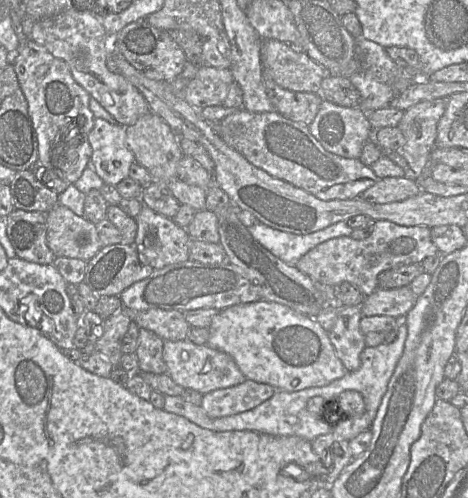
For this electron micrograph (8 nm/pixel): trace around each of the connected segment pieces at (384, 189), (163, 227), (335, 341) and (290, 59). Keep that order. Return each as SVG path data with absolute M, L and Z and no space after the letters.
M386 177L379 179L373 186L363 191L357 198L370 203L390 203L403 201L418 195L422 189L406 177Z
M143 205L135 220L138 228L134 246L142 263L159 270L190 259L191 237L173 219Z
M337 304L337 319L328 332L336 355L349 372L361 365L360 355L365 345L365 335L361 332L362 312L359 306Z
M267 39L262 41L263 69L282 88L295 92L320 94L320 85L327 70L304 51L287 43Z

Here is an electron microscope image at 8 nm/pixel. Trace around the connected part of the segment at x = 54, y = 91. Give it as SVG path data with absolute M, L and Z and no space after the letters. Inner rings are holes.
M21 37L17 50L11 54L11 63L28 102L28 112L37 133L38 159L42 164L41 167L46 167L45 170L56 170L52 178L60 176L61 179L74 184L81 177L86 167L89 166L92 156L92 149L88 140L95 119L89 106L91 96L75 81L65 61L53 56L31 38ZM62 128L69 128L69 135L57 146L54 143L54 149L52 150L53 141ZM79 135L81 135L80 142L78 141L79 138L76 137ZM68 139L70 140L70 146L78 152L78 161L75 164L65 162L62 156L58 154L59 146L63 145Z

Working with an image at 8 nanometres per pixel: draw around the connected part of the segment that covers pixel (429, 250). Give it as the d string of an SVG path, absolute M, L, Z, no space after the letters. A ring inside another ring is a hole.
M387 220L373 221L372 226L371 234L364 240L342 236L320 243L304 254L295 266L313 282L332 287L349 282L368 296L379 288L378 276L381 272L403 264L421 263L439 253L427 226L401 226Z

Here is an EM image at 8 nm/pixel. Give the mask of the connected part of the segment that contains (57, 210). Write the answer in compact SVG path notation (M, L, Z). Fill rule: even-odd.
M57 204L47 214L47 245L55 257L88 262L103 247L96 226L72 210Z

